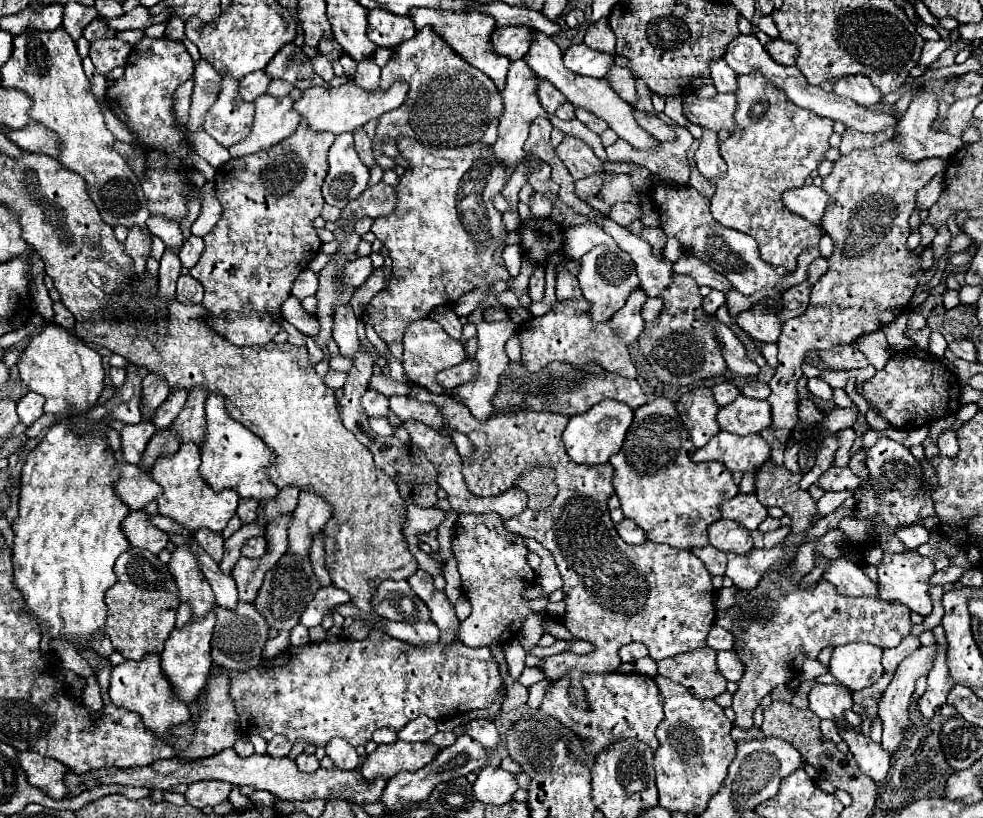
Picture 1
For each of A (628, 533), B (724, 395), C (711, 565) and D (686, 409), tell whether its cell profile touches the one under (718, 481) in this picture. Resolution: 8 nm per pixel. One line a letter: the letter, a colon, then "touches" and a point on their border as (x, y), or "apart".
A: touches (638, 526)
B: apart
C: touches (699, 546)
D: touches (684, 426)

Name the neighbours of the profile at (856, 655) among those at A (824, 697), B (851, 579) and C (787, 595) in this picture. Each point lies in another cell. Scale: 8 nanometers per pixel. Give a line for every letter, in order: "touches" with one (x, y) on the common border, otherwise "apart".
A: touches (846, 687)
B: apart
C: touches (859, 641)

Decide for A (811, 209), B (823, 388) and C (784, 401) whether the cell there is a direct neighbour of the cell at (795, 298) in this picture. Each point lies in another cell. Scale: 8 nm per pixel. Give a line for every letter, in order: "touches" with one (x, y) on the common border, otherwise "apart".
A: apart
B: apart
C: touches (803, 311)

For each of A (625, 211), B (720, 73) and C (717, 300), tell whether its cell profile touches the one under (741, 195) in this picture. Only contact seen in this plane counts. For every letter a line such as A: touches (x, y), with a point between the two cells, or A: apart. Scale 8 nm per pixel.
A: apart
B: touches (736, 83)
C: apart

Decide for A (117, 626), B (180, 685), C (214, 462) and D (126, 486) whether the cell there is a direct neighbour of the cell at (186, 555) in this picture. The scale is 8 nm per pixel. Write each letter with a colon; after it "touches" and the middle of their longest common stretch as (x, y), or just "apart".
A: touches (174, 582)
B: touches (204, 616)
C: apart
D: apart

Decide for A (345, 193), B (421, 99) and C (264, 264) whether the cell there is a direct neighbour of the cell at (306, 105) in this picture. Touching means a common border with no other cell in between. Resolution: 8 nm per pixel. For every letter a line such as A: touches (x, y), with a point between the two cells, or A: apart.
A: touches (344, 132)
B: touches (404, 98)
C: touches (316, 130)

